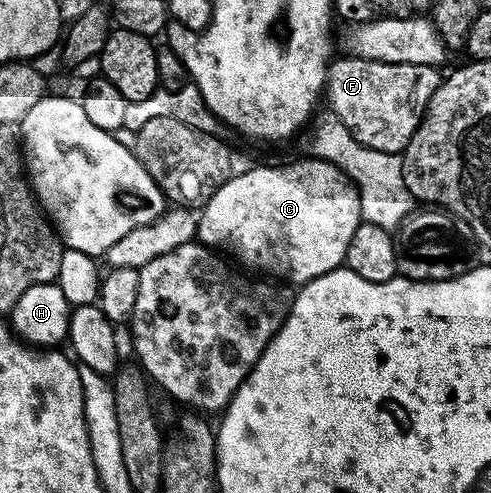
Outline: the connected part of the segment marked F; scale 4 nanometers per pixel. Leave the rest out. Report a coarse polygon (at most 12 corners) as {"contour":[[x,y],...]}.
{"contour":[[336,56],[330,112],[402,154],[437,91],[433,65]]}

